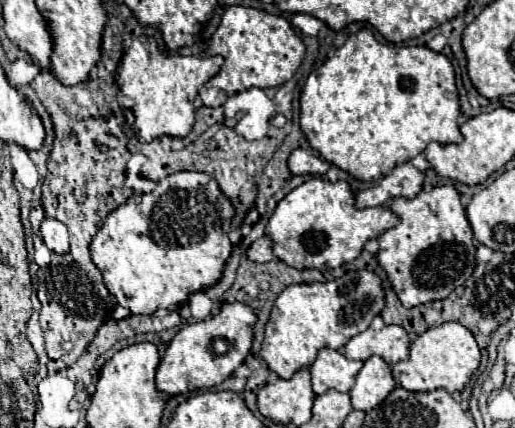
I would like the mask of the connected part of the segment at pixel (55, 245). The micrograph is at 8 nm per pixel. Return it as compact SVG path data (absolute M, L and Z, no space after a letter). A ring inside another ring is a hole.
M43 219L41 223L41 237L45 241L45 245L59 255L69 253L69 233L67 227L57 221L57 219Z

